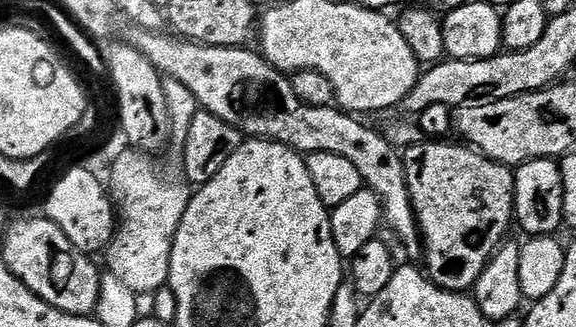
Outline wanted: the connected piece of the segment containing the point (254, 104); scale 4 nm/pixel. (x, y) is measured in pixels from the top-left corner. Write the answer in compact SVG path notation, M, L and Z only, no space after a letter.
M131 26L128 31L126 41L129 45L133 48L137 48L137 52L141 52L145 56L145 60L149 60L149 64L153 64L153 68L157 68L164 79L172 78L181 84L185 84L185 88L189 88L189 92L193 92L196 102L199 103L202 109L207 110L213 116L217 116L221 120L225 120L225 124L233 124L233 128L237 128L248 139L264 138L267 142L280 142L281 144L288 146L290 150L296 150L298 154L302 154L304 156L312 154L313 152L333 152L337 156L345 156L345 160L350 160L351 163L357 164L357 172L361 172L364 187L373 191L377 196L377 200L381 204L381 208L383 209L383 222L385 223L386 229L388 226L388 228L395 233L396 240L399 241L405 249L407 249L407 254L411 257L408 259L415 260L415 258L418 259L420 257L421 239L419 236L419 225L417 224L417 216L413 212L413 204L411 203L411 197L409 196L407 177L405 176L405 168L403 167L403 155L400 147L394 146L392 142L388 140L386 133L379 131L378 134L373 127L362 126L362 124L359 123L362 121L360 121L356 115L342 108L336 108L334 105L310 106L309 104L305 104L301 99L299 99L297 92L293 92L290 77L288 77L284 71L268 64L262 53L256 52L254 49L251 51L251 48L244 48L242 46L203 46L200 42L189 42L186 38L172 36L167 32L160 32L158 30L142 30L140 26Z

